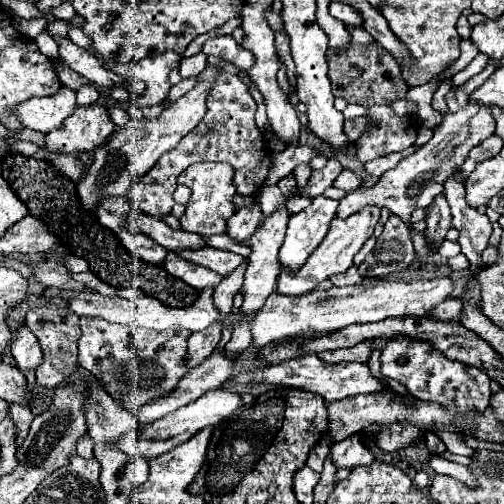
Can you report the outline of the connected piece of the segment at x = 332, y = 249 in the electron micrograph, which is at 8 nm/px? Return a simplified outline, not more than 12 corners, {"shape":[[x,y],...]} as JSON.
{"shape":[[378,205],[330,221],[322,243],[276,293],[304,295],[344,273],[380,219]]}

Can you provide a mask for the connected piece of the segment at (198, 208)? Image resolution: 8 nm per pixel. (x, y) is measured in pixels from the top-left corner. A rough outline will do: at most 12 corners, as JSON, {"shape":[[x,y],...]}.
{"shape":[[200,162],[178,185],[192,189],[184,231],[226,233],[236,213],[234,169]]}

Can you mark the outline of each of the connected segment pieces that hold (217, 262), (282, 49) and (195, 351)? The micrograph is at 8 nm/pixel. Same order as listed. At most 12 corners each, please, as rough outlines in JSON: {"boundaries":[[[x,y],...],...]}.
{"boundaries":[[[202,247],[178,251],[184,259],[228,277],[244,263],[242,255]],[[284,29],[276,33],[276,53],[286,63],[294,85],[294,61],[290,37]],[[222,327],[188,337],[186,367],[198,367],[216,349]]]}

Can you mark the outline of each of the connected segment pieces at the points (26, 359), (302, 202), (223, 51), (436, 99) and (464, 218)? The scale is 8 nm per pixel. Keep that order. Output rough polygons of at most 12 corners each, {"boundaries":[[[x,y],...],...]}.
{"boundaries":[[[26,325],[12,341],[24,375],[44,361],[38,339]],[[294,195],[286,201],[290,213],[302,211],[310,205],[308,197]],[[232,37],[208,39],[206,55],[220,57],[242,71],[250,71],[254,55]],[[451,78],[436,90],[432,107],[440,114],[448,113],[446,95],[453,88]],[[462,171],[446,179],[458,243],[470,271],[482,269],[492,225],[466,203]]]}

